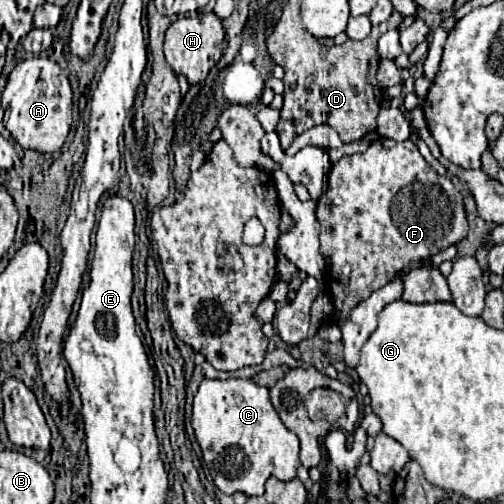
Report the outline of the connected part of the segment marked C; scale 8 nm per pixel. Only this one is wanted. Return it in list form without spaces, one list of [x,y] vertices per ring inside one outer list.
[[[205,379],[195,395],[191,425],[201,445],[203,461],[207,463],[211,477],[221,493],[233,495],[241,491],[245,495],[261,495],[263,485],[271,475],[275,475],[279,481],[291,481],[295,477],[295,471],[299,467],[299,439],[281,423],[277,411],[269,401],[267,387],[255,385],[251,379]]]

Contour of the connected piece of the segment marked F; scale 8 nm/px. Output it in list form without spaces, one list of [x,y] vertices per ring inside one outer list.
[[[377,137],[369,143],[367,151],[343,155],[329,171],[329,185],[325,195],[317,201],[317,221],[321,223],[319,239],[321,253],[331,259],[327,273],[329,297],[339,317],[347,317],[359,301],[367,299],[373,291],[387,285],[407,263],[427,259],[451,245],[457,245],[467,235],[467,219],[463,197],[449,177],[441,177],[421,157],[413,141],[393,141]]]

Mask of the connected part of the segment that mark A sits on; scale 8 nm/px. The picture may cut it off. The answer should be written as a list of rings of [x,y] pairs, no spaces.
[[[33,57],[17,63],[9,73],[1,105],[5,109],[5,127],[21,147],[39,153],[55,153],[63,147],[73,123],[73,91],[67,75],[55,61]]]

